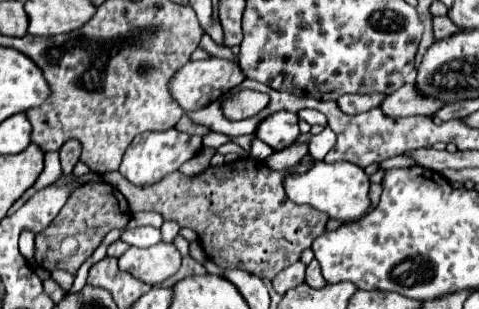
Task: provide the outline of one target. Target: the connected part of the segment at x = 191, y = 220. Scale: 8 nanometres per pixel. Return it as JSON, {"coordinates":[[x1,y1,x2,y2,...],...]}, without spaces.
{"coordinates":[[249,157,237,159,233,163,221,165,221,167,209,167,201,175,187,177,179,171,169,173,163,177,163,181,157,181,155,185,131,185,119,171,111,171,103,175,103,181,109,181,113,187,117,187,123,197,131,205,131,213,139,211,155,211,163,215,165,221,175,221,179,227,189,227,199,235,201,247,209,259,213,259,223,269,243,269,247,273,253,273,261,279,273,279,281,269,289,267,291,263,299,261,301,253,311,247,311,243,325,233,325,225,329,217,325,213,319,213,317,209,311,209,307,205,295,205,287,199,283,189,283,177,287,171,273,171,261,161,251,161]]}

